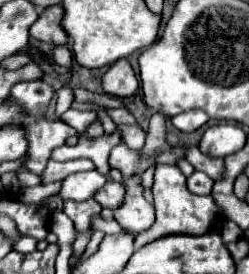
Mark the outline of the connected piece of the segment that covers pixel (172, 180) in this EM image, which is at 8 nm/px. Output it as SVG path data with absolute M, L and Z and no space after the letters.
M156 165L156 175L154 175L154 207L156 207L156 221L152 225L152 229L148 231L140 231L136 235L136 249L144 247L146 243L150 243L152 239L164 237L164 235L204 235L208 233L208 229L212 225L224 223L224 215L220 211L220 207L216 205L216 201L212 199L212 195L194 195L188 191L186 187L186 177L182 175L182 171L176 165Z

